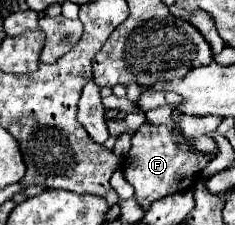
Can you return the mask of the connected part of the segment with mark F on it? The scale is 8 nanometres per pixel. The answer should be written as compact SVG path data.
M144 123L132 135L132 147L124 161L124 179L134 187L134 197L142 209L148 209L156 199L192 189L200 179L200 171L214 159L212 153L198 151L190 139L176 143L176 133L178 131L168 125Z

